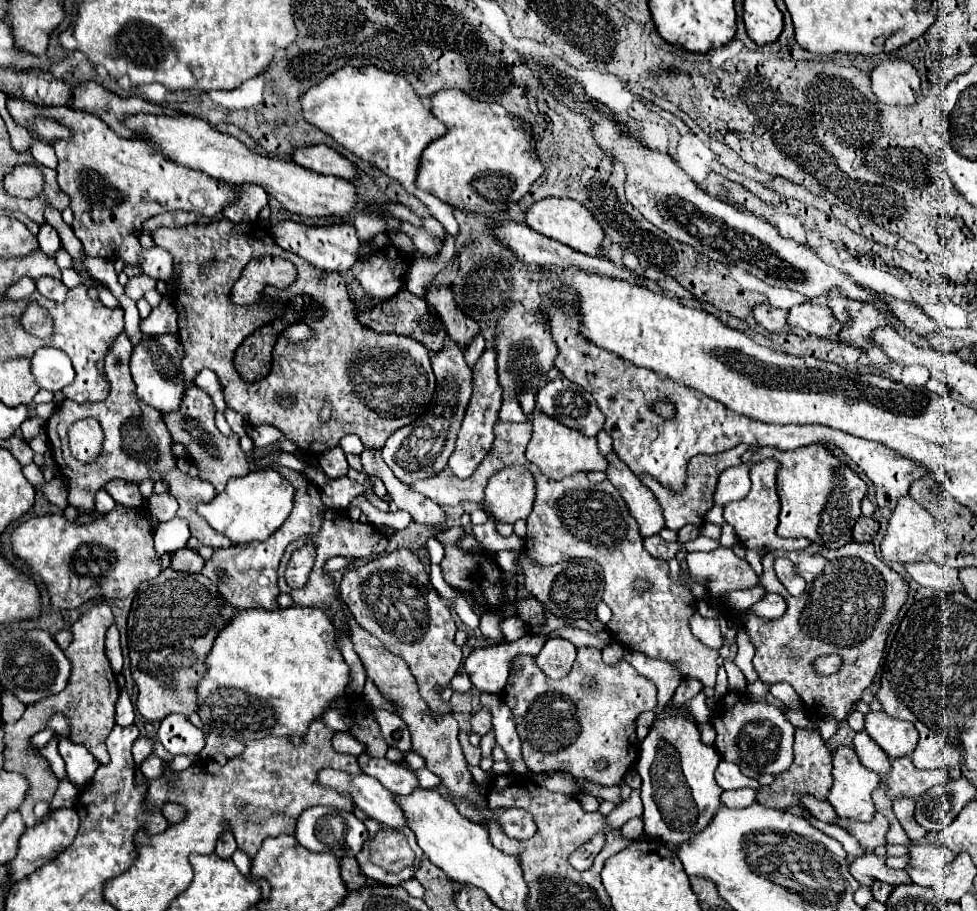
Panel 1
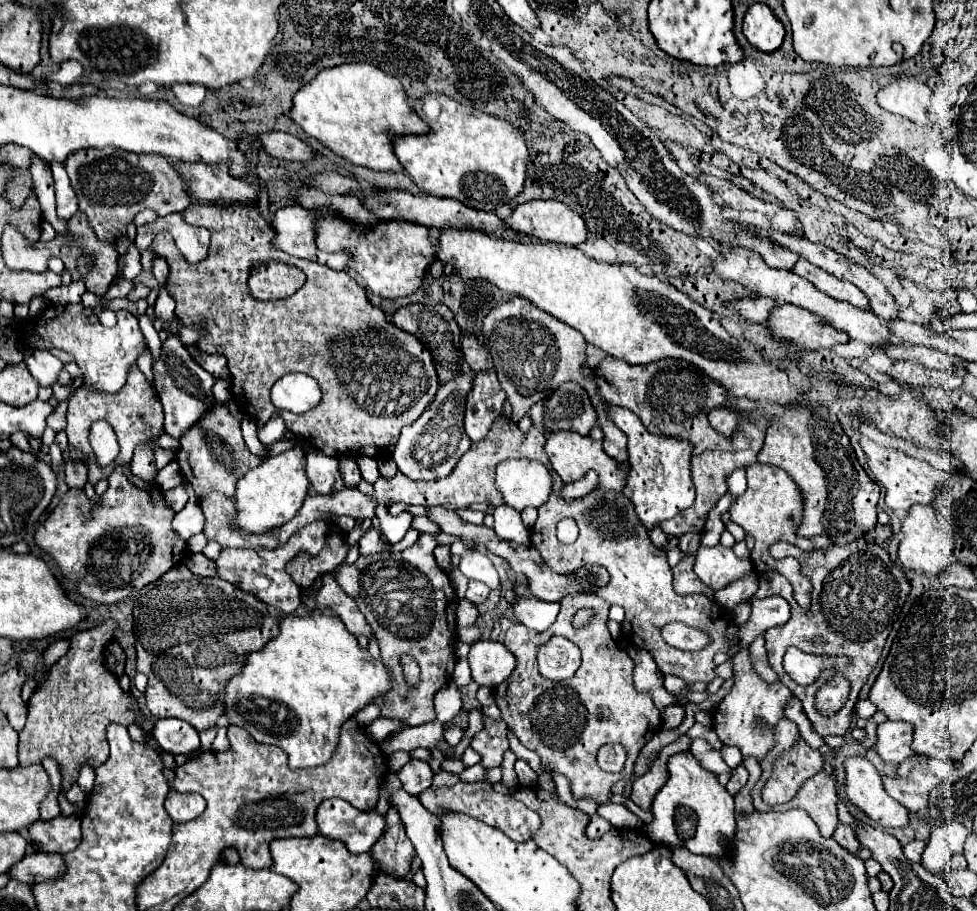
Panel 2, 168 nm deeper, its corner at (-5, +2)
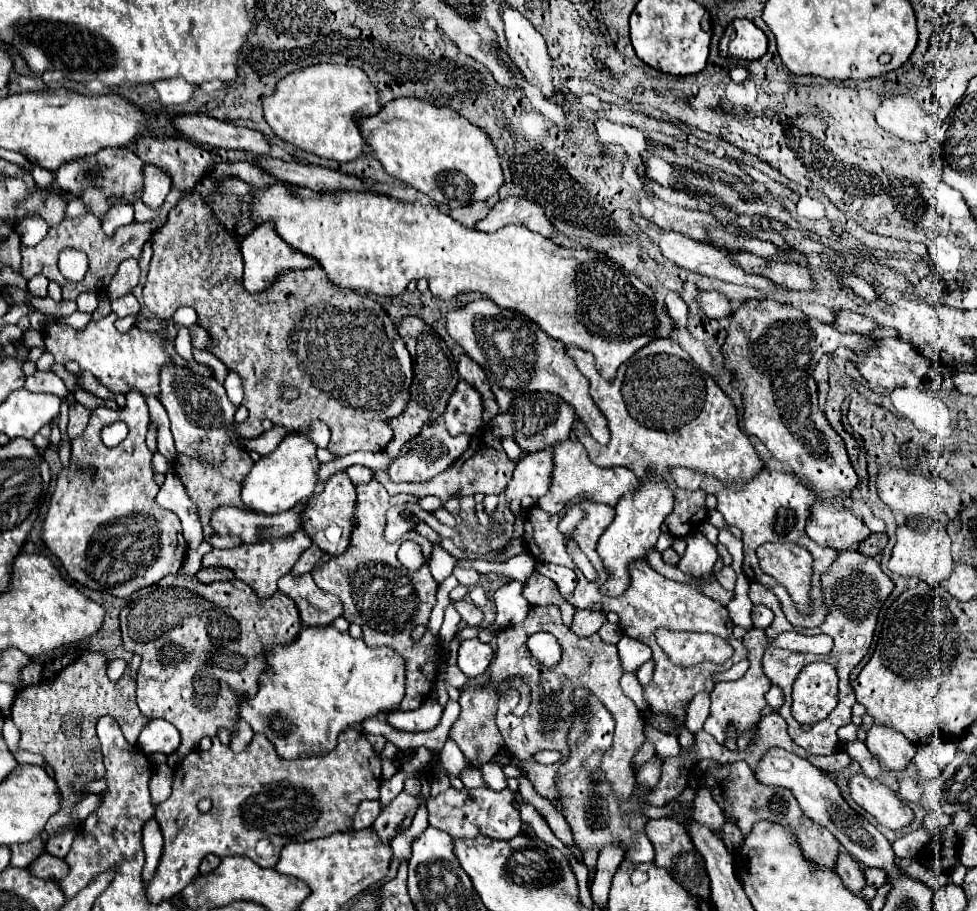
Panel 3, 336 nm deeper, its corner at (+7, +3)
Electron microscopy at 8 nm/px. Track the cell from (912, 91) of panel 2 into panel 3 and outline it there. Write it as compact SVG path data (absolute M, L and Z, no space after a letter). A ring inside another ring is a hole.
M890 96L882 100L876 122L886 132L896 134L906 142L924 142L934 134L934 118L930 118L912 98L908 96Z

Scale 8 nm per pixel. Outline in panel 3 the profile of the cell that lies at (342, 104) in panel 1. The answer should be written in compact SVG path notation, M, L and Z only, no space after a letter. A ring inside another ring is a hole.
M318 64L318 66L306 66L306 70L296 70L294 74L282 78L276 84L276 92L264 100L264 118L278 138L310 154L338 162L350 162L362 154L364 140L360 136L356 120L360 116L374 116L378 114L378 110L380 110L378 92L370 84L364 70L340 64Z

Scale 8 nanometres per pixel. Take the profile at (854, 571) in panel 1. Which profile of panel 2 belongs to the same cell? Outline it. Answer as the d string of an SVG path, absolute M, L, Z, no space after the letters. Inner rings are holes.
M858 539L848 545L832 545L826 551L816 551L814 553L814 571L816 571L814 573L814 591L812 591L812 603L810 603L808 611L804 611L796 603L792 587L790 584L786 584L786 578L774 571L768 575L766 572L759 575L759 588L754 597L780 595L790 603L790 607L792 607L790 621L780 627L772 627L770 631L764 633L768 661L772 665L772 669L778 673L780 681L802 701L804 711L806 711L808 719L814 723L814 729L820 737L844 735L846 729L850 727L850 719L854 713L854 705L858 701L858 693L860 693L862 685L866 683L868 675L874 671L874 667L880 659L880 653L884 649L886 637L892 629L890 611L900 611L900 607L906 603L912 587L910 587L904 571L900 569L900 565L896 565L890 559L888 551L880 545L866 543L864 539ZM816 635L822 635L822 639L824 639L822 645L814 643ZM790 645L794 645L802 651L808 651L808 653L816 653L816 655L848 655L852 659L852 667L842 671L842 675L850 681L850 697L840 711L826 717L816 709L816 703L814 703L814 695L818 693L818 689L824 683L828 683L828 679L832 679L836 675L834 671L824 671L816 679L816 683L812 683L808 687L802 687L790 679L790 675L784 671L784 665L782 665L784 651Z

